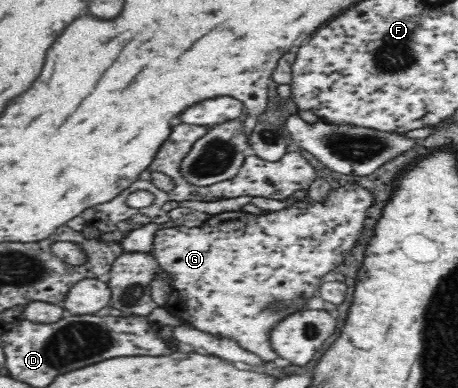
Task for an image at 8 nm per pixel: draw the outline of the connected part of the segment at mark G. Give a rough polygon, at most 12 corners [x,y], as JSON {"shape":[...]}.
{"shape":[[366,188],[156,230],[166,310],[276,360],[268,330],[360,238]]}

